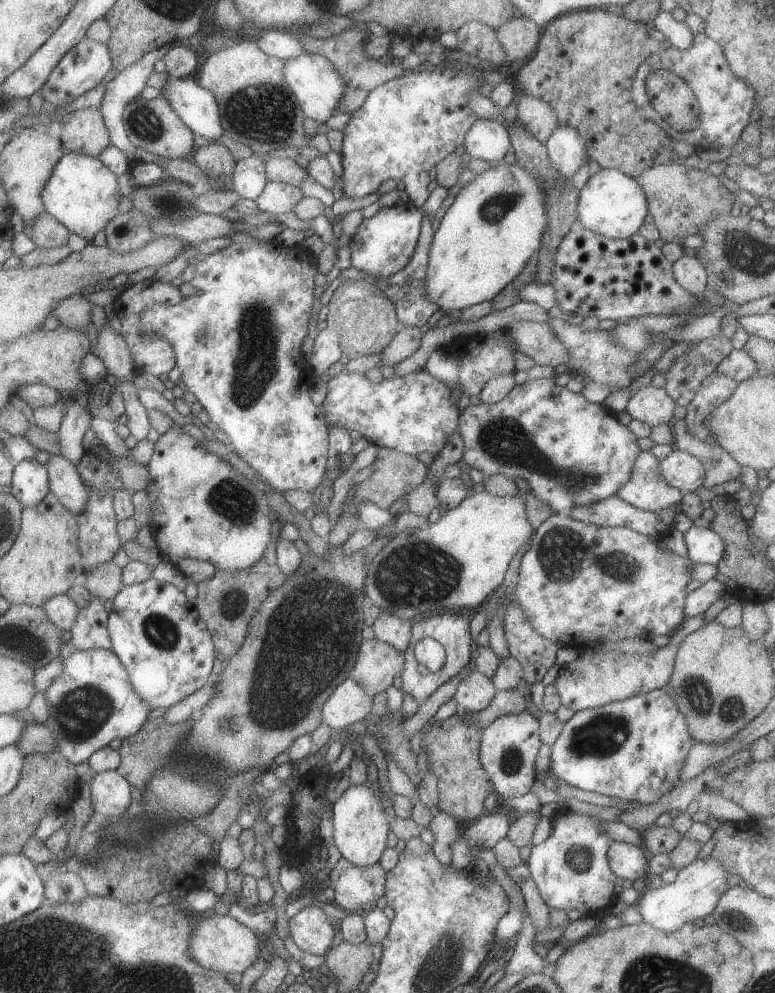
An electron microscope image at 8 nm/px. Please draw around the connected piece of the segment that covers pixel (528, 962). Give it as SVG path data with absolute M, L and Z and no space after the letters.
M525 914L523 918L523 928L519 928L513 941L513 950L508 960L504 974L521 974L526 977L532 974L543 974L550 976L554 970L553 965L544 962L529 944L530 936L535 933L535 928L529 920L529 915Z

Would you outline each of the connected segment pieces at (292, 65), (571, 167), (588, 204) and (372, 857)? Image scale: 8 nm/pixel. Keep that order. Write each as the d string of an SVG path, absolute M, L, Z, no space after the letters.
M305 53L299 54L297 58L286 60L283 78L297 99L305 117L323 124L337 113L337 102L345 92L345 79L341 78L331 62L324 56Z
M558 126L544 145L551 164L568 179L588 162L584 140L573 128Z
M600 169L579 190L576 225L613 240L627 238L639 230L647 212L647 198L639 182L617 169Z
M349 785L331 804L333 844L339 851L340 858L345 858L347 862L359 867L371 866L378 862L381 853L387 848L390 818L383 812L369 785Z

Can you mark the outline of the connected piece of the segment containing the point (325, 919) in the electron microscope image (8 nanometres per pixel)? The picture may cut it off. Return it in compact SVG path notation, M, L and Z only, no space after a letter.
M313 905L303 906L288 918L290 938L301 952L324 955L335 936L333 921L320 908Z

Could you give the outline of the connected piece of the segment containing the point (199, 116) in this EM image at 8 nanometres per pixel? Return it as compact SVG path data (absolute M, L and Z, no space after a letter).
M167 72L166 81L159 93L169 102L169 106L177 113L181 122L195 136L207 138L209 143L223 137L217 103L213 94L199 86L192 76L173 78Z

